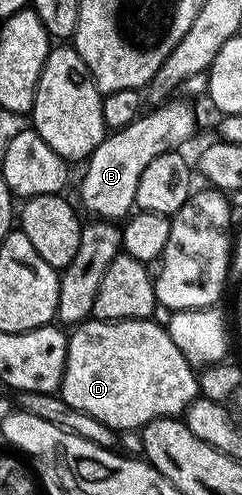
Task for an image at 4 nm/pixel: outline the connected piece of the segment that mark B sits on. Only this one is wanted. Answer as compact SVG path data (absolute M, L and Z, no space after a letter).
M175 97L149 111L140 114L128 127L118 128L114 133L108 134L86 160L83 203L92 211L92 216L108 221L122 220L135 207L137 181L141 173L145 173L149 161L164 155L166 151L182 148L182 143L190 141L191 134L195 131L195 111L189 104L182 103L179 97Z

